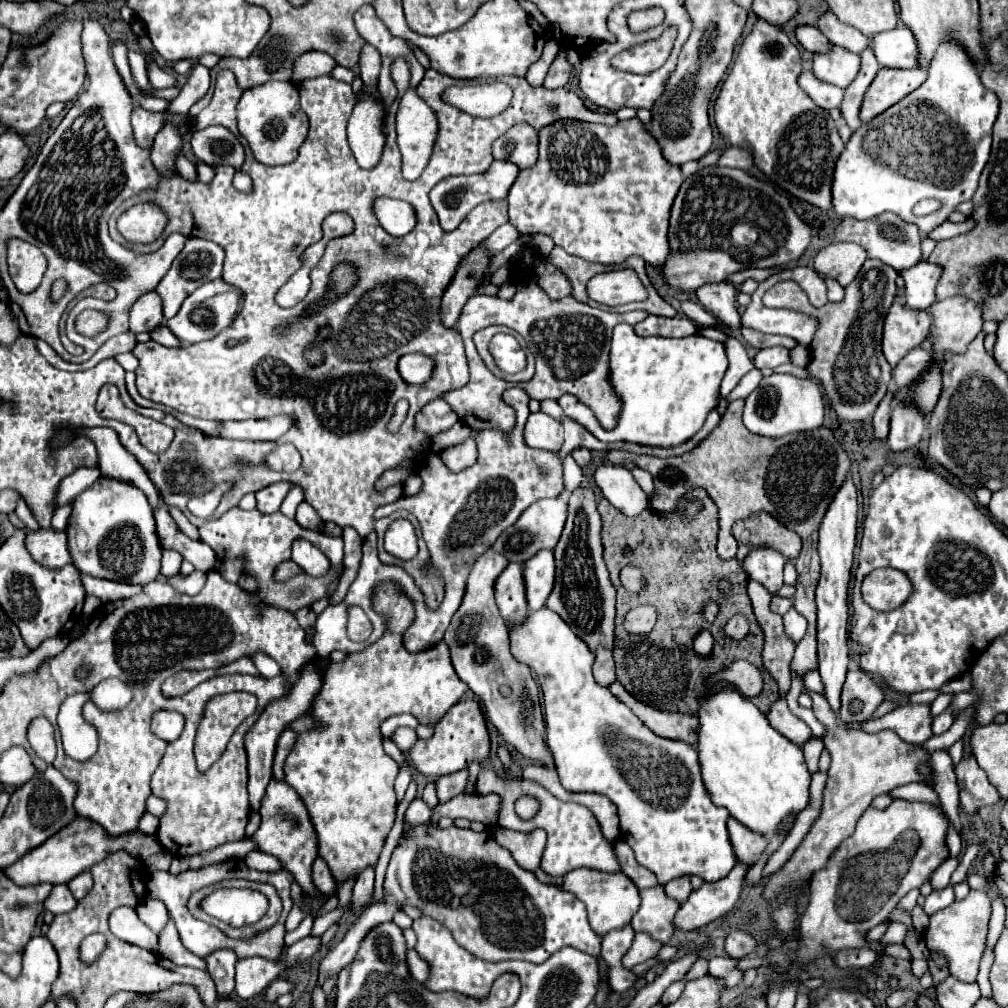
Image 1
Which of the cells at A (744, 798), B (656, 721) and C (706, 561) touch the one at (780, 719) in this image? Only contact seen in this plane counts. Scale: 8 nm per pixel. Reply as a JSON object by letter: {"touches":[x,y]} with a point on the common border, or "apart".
{"A":{"touches":[779,731]},"B":"apart","C":{"touches":[772,703]}}

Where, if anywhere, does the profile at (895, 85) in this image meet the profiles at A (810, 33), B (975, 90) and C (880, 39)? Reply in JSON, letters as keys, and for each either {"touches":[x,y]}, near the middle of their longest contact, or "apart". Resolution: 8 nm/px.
{"A":"apart","B":{"touches":[899,100]},"C":{"touches":[898,68]}}

